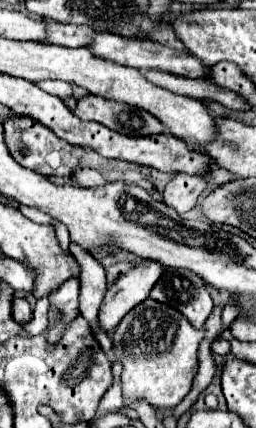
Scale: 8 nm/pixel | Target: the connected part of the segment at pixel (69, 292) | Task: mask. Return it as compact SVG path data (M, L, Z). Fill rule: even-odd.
M70 277L66 279L60 289L56 293L52 293L48 299L50 303L54 303L56 307L62 307L62 313L66 319L72 319L76 315L76 309L78 309L78 289L80 289L80 283L76 277Z

